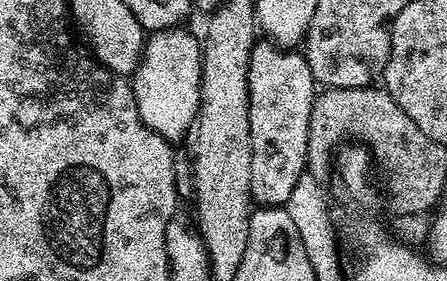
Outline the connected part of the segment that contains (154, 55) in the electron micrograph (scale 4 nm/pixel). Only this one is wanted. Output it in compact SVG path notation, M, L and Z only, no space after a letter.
M172 28L148 33L139 64L129 78L141 120L172 144L178 143L178 138L183 138L186 134L188 137L189 131L194 127L199 117L199 86L203 82L200 39L183 29Z

